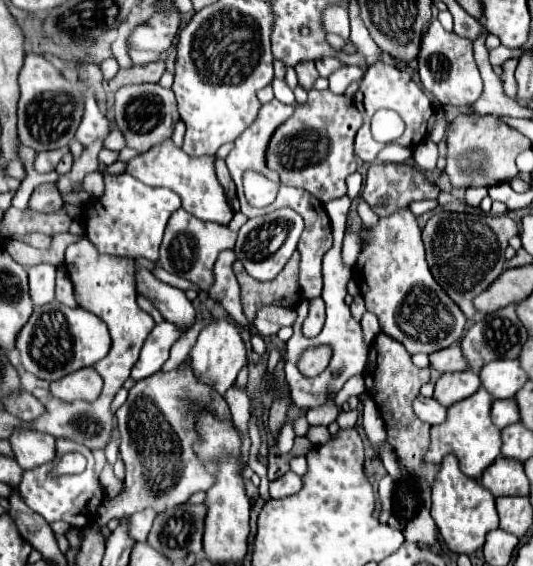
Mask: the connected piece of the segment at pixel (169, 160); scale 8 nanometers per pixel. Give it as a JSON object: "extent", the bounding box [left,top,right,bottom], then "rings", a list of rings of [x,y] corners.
{"extent":[127,139,233,225],"rings":[[[169,139],[161,145],[155,145],[147,153],[141,153],[139,157],[131,159],[127,163],[127,173],[137,177],[139,181],[143,181],[145,185],[167,187],[167,189],[175,191],[183,201],[183,209],[203,221],[227,225],[233,217],[233,209],[229,209],[223,187],[219,185],[217,175],[215,175],[215,157],[209,157],[209,155],[189,157],[183,149],[175,147],[173,141]]]}

